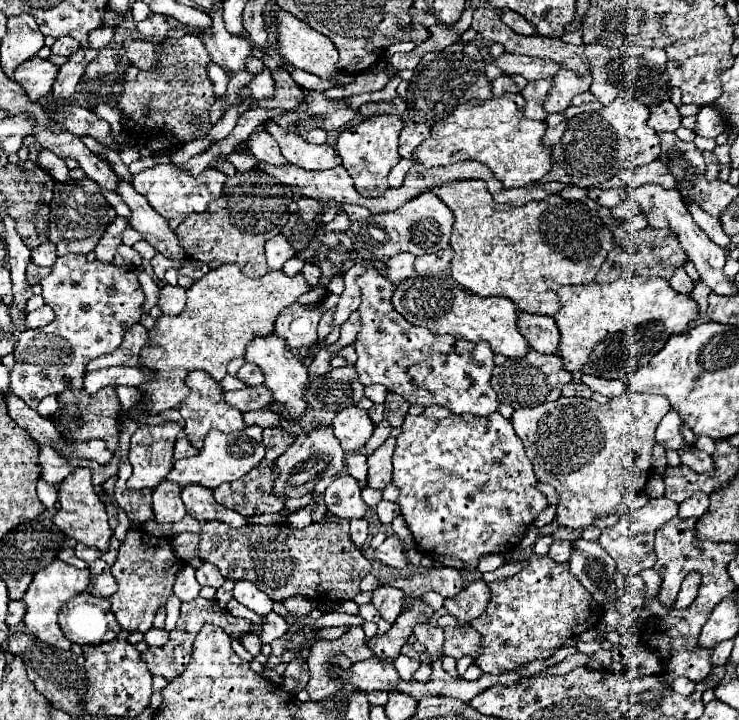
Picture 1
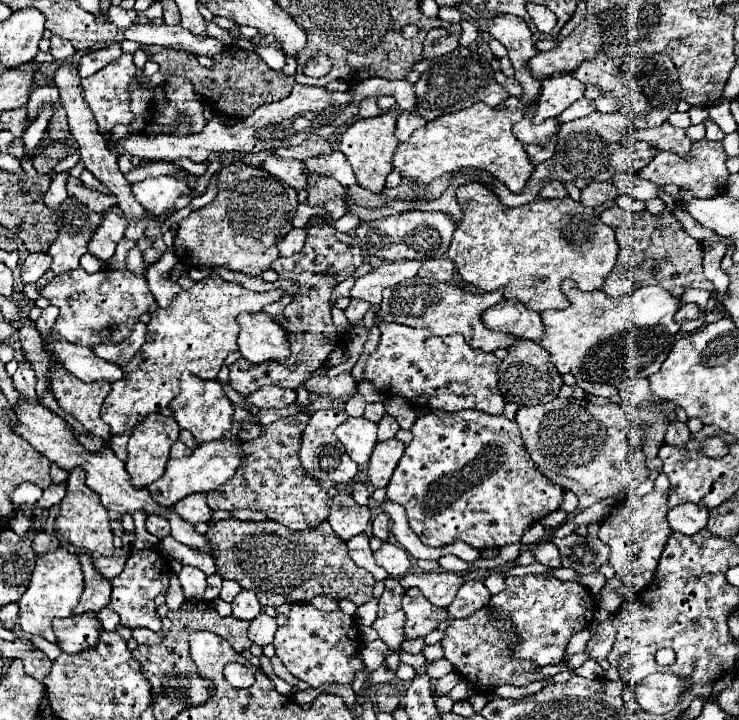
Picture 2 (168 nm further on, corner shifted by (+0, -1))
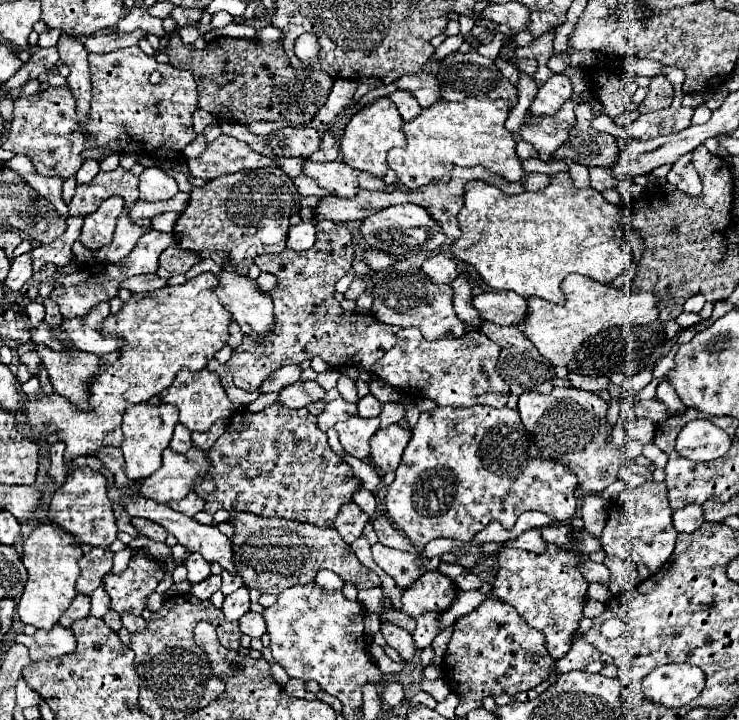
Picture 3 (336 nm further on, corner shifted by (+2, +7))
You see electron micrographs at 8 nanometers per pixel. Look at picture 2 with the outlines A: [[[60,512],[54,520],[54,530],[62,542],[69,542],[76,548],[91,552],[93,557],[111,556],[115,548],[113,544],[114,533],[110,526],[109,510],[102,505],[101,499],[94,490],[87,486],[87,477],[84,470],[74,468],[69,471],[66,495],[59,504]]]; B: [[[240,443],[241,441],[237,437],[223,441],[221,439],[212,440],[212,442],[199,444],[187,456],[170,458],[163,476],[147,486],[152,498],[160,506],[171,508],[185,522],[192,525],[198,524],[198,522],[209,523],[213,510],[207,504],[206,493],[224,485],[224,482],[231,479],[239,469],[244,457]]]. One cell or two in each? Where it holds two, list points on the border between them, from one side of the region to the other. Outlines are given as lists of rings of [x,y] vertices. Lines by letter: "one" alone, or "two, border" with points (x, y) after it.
A: one
B: two, border (205, 493), (192, 493), (176, 501), (170, 507)

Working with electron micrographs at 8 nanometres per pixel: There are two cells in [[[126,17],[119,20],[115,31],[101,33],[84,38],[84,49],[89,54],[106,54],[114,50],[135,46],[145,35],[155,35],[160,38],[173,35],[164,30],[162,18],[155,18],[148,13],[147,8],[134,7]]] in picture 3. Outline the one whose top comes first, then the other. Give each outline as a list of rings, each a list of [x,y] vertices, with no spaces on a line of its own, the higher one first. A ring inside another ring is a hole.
[[[134,7],[129,10],[126,17],[119,20],[116,31],[118,33],[132,33],[134,30],[142,30],[145,35],[155,35],[160,38],[173,35],[164,30],[162,18],[155,18],[148,13],[147,8]]]
[[[115,30],[84,38],[83,44],[87,53],[101,55],[135,46],[143,38],[145,38],[145,33],[142,30],[134,30],[132,33],[118,33]]]

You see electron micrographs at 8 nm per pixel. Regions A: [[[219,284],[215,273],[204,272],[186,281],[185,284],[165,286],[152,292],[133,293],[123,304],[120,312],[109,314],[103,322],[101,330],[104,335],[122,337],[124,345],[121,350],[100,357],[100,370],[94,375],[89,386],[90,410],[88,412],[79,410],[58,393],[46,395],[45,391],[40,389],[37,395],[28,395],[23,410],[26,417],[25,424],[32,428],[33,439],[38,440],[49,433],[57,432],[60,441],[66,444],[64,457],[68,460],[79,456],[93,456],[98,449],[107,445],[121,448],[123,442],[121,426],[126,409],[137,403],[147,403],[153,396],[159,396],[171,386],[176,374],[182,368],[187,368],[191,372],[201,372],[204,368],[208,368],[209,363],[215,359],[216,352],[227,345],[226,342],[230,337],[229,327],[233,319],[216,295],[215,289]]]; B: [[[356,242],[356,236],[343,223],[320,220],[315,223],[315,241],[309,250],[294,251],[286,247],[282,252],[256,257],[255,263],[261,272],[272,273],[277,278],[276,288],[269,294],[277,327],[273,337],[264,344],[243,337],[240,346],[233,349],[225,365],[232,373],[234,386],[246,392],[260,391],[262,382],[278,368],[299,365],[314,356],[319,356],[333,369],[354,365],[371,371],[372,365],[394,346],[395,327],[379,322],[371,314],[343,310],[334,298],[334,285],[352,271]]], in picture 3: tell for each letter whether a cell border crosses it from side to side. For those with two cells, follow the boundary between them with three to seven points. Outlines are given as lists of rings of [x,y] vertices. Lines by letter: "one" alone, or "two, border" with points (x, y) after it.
A: one
B: one

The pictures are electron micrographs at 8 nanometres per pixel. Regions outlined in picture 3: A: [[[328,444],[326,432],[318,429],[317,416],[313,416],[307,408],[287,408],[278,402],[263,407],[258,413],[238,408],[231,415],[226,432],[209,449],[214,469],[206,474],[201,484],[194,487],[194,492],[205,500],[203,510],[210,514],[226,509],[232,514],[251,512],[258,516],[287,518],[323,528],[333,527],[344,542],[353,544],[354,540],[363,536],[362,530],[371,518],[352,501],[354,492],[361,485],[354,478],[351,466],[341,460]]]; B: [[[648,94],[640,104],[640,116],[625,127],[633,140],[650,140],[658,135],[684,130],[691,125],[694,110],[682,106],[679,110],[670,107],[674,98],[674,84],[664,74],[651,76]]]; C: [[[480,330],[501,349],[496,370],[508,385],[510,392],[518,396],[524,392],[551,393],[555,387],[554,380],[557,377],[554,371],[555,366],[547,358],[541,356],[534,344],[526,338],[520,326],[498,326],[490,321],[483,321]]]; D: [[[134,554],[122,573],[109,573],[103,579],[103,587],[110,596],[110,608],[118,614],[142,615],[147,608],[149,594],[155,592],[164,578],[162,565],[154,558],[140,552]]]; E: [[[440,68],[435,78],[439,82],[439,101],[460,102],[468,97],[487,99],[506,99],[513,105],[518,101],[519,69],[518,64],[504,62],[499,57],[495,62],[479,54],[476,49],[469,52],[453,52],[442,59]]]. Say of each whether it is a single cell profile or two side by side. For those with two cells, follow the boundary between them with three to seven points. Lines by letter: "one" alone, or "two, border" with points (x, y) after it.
A: two, border (351, 501), (346, 501), (339, 508), (333, 519), (333, 526)
B: two, border (669, 107), (654, 111), (640, 114)
C: one
D: one
E: two, border (495, 62), (497, 69), (515, 85)

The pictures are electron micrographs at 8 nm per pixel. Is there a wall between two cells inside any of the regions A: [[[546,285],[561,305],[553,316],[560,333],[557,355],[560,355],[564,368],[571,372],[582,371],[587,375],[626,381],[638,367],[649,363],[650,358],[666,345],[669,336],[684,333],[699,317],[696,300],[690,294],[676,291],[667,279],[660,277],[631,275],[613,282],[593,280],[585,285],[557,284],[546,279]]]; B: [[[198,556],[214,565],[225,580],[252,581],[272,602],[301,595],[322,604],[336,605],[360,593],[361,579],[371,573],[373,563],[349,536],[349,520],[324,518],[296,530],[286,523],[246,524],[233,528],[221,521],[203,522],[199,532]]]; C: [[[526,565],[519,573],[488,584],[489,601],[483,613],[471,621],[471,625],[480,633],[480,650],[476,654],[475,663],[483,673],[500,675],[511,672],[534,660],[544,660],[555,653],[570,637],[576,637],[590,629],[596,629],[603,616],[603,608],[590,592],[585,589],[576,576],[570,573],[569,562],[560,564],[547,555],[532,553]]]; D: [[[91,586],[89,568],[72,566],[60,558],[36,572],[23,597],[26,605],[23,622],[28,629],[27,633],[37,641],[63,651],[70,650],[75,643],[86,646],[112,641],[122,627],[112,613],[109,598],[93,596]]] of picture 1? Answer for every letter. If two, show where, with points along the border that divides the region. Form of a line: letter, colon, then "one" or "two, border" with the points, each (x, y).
A: one
B: one
C: one
D: two, border (91, 584), (68, 600), (59, 609), (57, 615), (57, 623), (61, 631), (72, 643)

